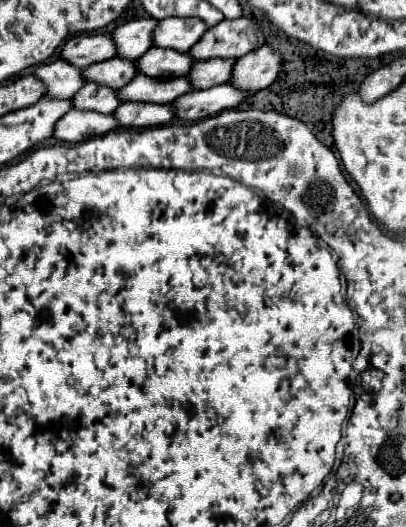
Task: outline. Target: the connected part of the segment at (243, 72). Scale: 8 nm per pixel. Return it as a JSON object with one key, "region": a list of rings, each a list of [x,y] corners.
{"region":[[[260,46],[234,62],[230,84],[236,84],[236,88],[254,94],[262,88],[268,88],[276,80],[280,68],[280,56],[270,46]]]}

